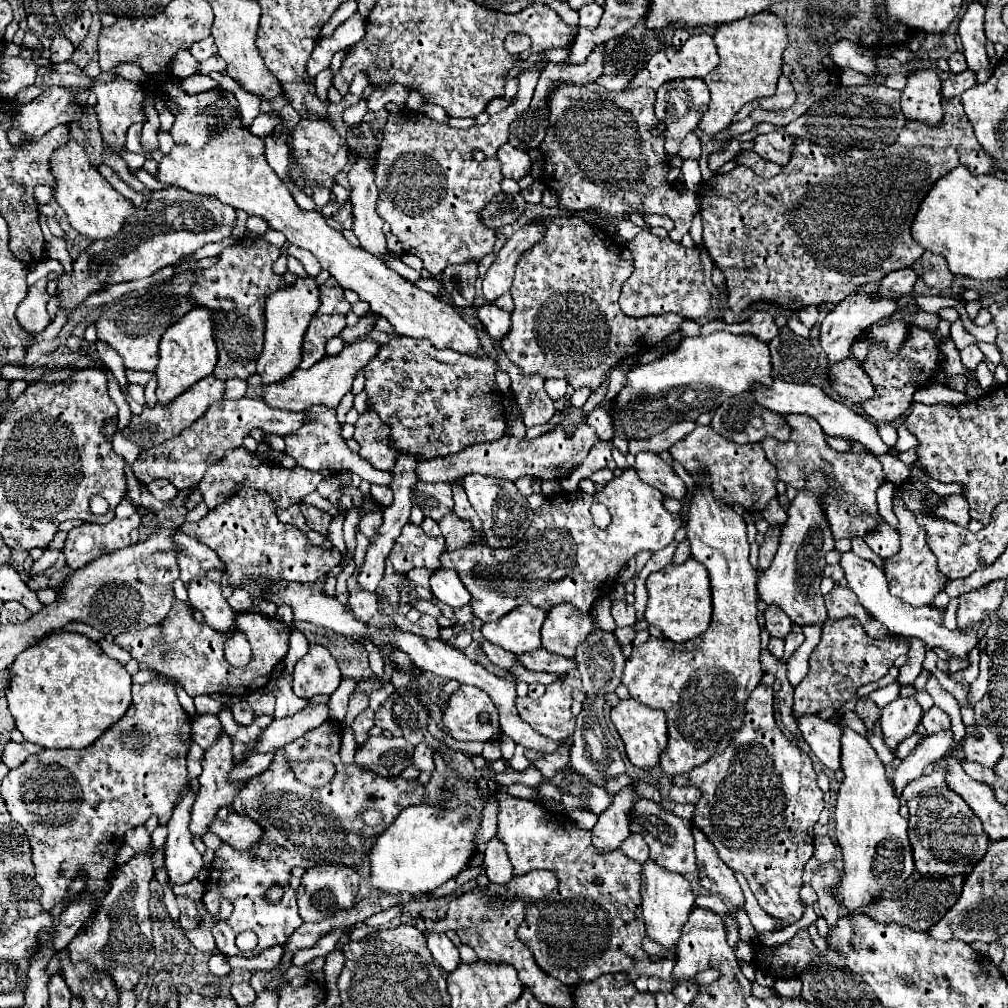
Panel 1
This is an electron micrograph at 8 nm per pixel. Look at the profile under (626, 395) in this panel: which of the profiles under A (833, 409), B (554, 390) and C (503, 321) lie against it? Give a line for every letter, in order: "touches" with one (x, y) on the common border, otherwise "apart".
A: touches (762, 384)
B: apart
C: apart

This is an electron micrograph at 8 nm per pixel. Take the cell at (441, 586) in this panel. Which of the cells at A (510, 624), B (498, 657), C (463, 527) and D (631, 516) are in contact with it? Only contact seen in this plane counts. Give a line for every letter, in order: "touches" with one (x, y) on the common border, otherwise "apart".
A: apart
B: apart
C: apart
D: touches (460, 579)

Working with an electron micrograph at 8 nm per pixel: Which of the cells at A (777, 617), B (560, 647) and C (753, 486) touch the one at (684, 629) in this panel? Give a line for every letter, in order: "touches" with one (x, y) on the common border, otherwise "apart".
A: apart
B: apart
C: apart

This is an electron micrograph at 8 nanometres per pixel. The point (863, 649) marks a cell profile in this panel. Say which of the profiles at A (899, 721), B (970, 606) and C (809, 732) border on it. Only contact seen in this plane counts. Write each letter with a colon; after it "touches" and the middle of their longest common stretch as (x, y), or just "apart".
A: apart
B: apart
C: touches (805, 715)

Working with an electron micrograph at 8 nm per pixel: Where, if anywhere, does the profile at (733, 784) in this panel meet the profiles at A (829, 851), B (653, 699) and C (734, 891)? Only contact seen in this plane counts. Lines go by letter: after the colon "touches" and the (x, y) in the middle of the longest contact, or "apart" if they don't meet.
A: touches (813, 846)
B: touches (729, 741)
C: touches (714, 848)

